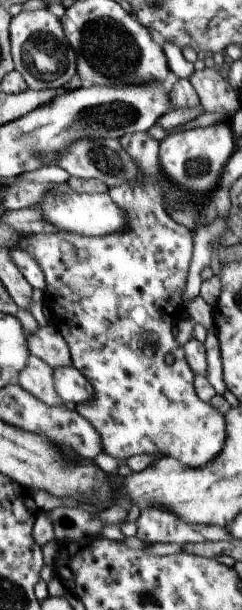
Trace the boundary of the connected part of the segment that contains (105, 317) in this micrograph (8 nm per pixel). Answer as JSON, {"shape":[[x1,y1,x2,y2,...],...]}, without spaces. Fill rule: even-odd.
{"shape":[[143,131,140,133,129,133,124,137,118,139,123,150,128,154,128,157,135,163,137,170,141,173,143,179,139,179,134,183,124,182,114,187,110,187,108,192,109,196,116,202,119,208,124,211,129,217,128,229,126,231,117,231,115,234,107,236,76,236,74,234,62,233,61,231,54,231,52,233,31,233,24,235,22,239,17,242,16,249,22,250,30,254,32,258,39,263,40,271,44,274,45,288,44,296,47,306,50,307,52,316,52,324,57,331,61,333,64,341,67,343,69,354,71,355,71,366,76,368,93,387,93,398,89,403,76,404,75,412,78,412,83,418,86,418,96,431,101,435,101,446,103,452,109,456,116,457,117,460,122,462,126,461,128,457,135,455,154,455,168,456,178,460,184,467,196,469,202,466,207,466,210,462,215,461,216,456,220,454,225,446,226,441,226,422,225,416,215,410,209,403,204,403,195,394,195,387,193,384,195,375,187,364,182,346,174,340,172,335,172,327,175,326,179,319,188,317,186,307,182,305,183,291,186,286,187,275,189,272,189,265,193,256,193,234,182,224,176,223,163,208,164,192,159,182,161,171,159,168,158,152,159,142,151,138,148,132],[166,354,174,355,174,362,166,364,164,358]]}

